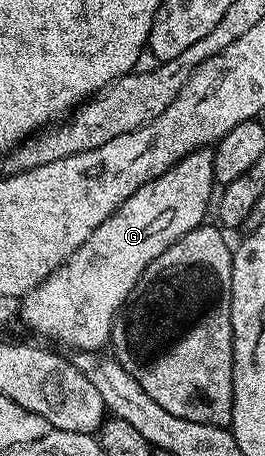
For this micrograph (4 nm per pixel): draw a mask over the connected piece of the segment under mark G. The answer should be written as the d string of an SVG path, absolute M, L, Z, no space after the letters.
M201 149L191 151L186 157L182 157L166 173L146 181L138 193L126 197L122 205L86 241L81 247L71 255L67 261L59 267L56 272L43 279L40 284L22 299L22 319L32 331L37 331L40 335L45 335L48 339L61 339L66 346L72 347L76 351L95 351L109 346L112 338L112 326L116 320L116 315L120 312L120 306L130 297L134 285L146 273L146 269L174 241L181 239L190 229L201 226L205 222L204 214L208 211L208 202L213 202L214 191L212 187L216 183L214 177L214 157L212 151Z

